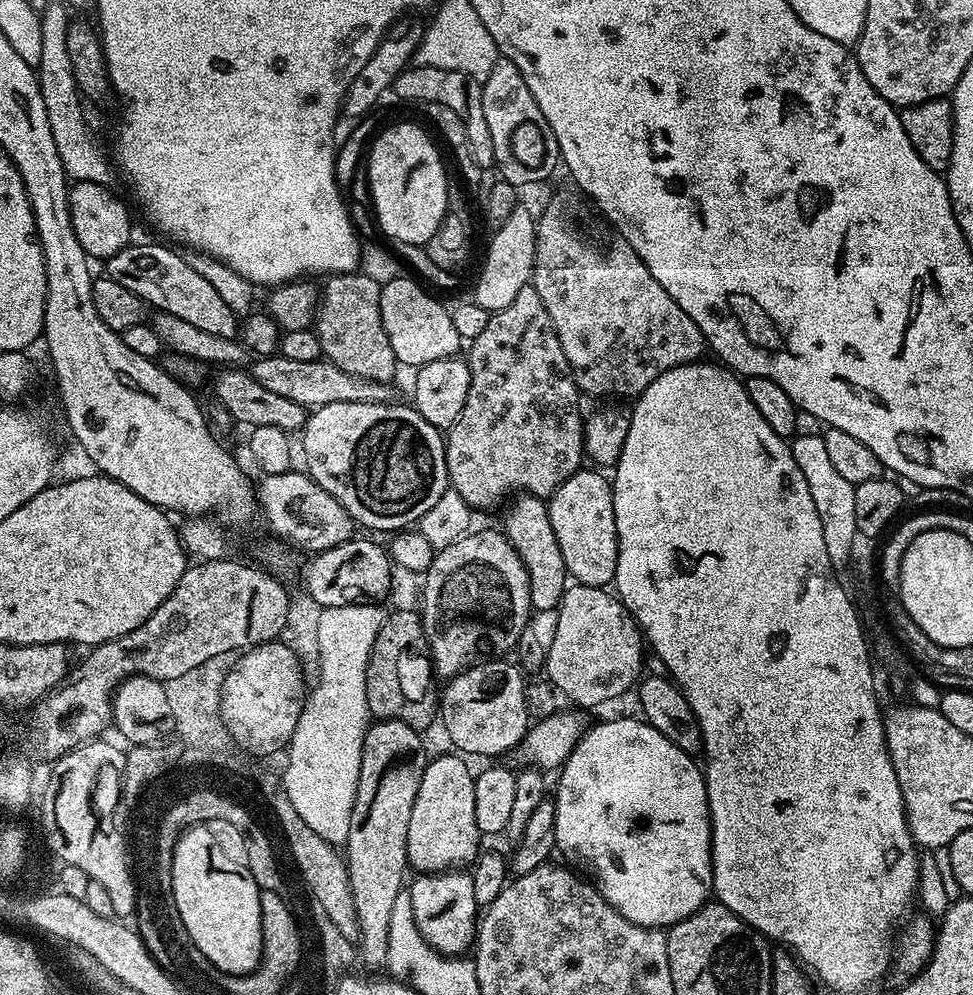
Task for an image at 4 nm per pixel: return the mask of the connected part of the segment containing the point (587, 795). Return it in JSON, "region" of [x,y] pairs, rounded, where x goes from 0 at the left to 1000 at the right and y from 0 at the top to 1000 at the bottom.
{"region":[[[655,722],[655,724],[621,724],[618,728],[613,728],[603,733],[600,739],[597,740],[596,745],[590,750],[590,754],[586,758],[586,762],[575,773],[576,785],[569,788],[569,803],[571,805],[571,851],[575,859],[580,859],[581,865],[584,864],[601,864],[604,867],[604,872],[608,875],[607,883],[610,885],[613,893],[619,898],[619,903],[623,903],[623,907],[627,907],[627,911],[631,911],[631,915],[635,915],[635,919],[639,919],[639,923],[643,923],[647,927],[652,927],[661,933],[677,933],[686,935],[692,929],[701,927],[701,923],[705,923],[709,919],[713,919],[721,912],[723,909],[729,908],[730,902],[733,899],[732,895],[732,820],[728,816],[728,799],[726,798],[726,786],[724,785],[724,778],[718,767],[715,768],[710,759],[701,754],[697,754],[697,750],[693,750],[693,746],[689,746],[689,742],[684,742],[684,738],[676,738],[676,734],[672,734],[672,730],[668,730],[665,724]]]}

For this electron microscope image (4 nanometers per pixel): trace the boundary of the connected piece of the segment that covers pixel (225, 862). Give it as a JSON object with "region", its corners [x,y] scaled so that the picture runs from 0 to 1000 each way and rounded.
{"region":[[[214,830],[191,832],[182,842],[178,856],[177,889],[179,903],[183,911],[183,919],[187,923],[187,931],[191,931],[191,939],[208,955],[208,959],[218,968],[224,978],[234,977],[235,982],[253,981],[263,976],[271,959],[269,943],[269,923],[267,922],[268,892],[258,878],[249,875],[246,863],[238,862],[233,851],[226,849],[226,844]]]}

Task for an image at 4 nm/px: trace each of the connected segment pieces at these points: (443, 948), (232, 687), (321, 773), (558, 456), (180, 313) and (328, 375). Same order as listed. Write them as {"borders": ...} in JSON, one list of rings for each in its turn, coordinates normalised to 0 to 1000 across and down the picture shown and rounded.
{"borders":[[[[461,874],[432,878],[423,892],[418,893],[423,905],[433,939],[453,957],[461,961],[477,961],[486,952],[491,932],[491,912],[487,901],[485,877],[481,874]]],[[[291,645],[266,647],[245,658],[242,672],[236,673],[234,688],[228,689],[228,719],[233,725],[235,738],[243,736],[243,744],[251,744],[255,752],[281,752],[283,748],[292,748],[304,728],[304,719],[308,717],[308,703],[314,697],[312,675],[313,668]]],[[[385,606],[357,607],[334,611],[327,625],[327,672],[329,684],[316,698],[321,704],[304,736],[301,768],[297,772],[296,792],[302,812],[335,846],[346,850],[358,847],[360,818],[368,794],[372,766],[372,746],[378,736],[380,717],[376,702],[376,669],[384,641],[397,615]]],[[[546,287],[532,291],[524,308],[505,315],[501,321],[497,331],[486,340],[485,351],[479,355],[483,396],[479,396],[479,408],[475,408],[471,424],[459,431],[456,447],[461,487],[475,496],[477,504],[487,513],[517,508],[531,496],[566,501],[582,480],[597,473],[596,461],[599,463],[602,458],[601,422],[594,414],[597,395],[553,291]]],[[[133,243],[121,255],[109,263],[109,275],[121,287],[129,287],[142,299],[148,302],[153,311],[160,314],[179,316],[212,336],[224,336],[224,340],[239,340],[245,334],[245,318],[228,304],[228,295],[199,271],[196,260],[184,257],[177,249],[169,245],[140,245]]],[[[287,356],[269,358],[258,363],[257,373],[261,384],[273,388],[273,392],[282,392],[282,396],[290,396],[290,400],[298,400],[298,404],[306,404],[318,412],[339,408],[339,404],[397,406],[404,401],[396,383],[377,382],[364,376],[356,376],[356,372],[343,368],[343,364],[336,360],[323,364],[306,364],[303,360],[294,360]]]]}

